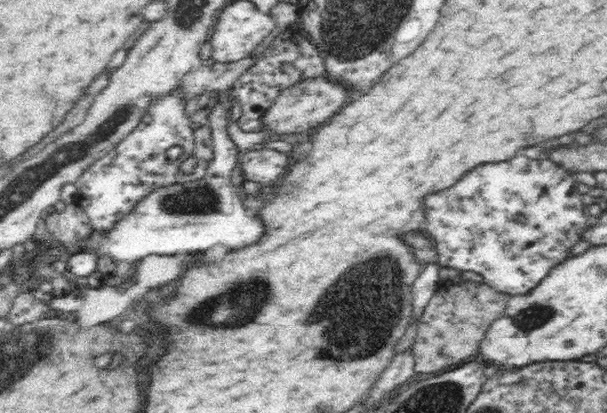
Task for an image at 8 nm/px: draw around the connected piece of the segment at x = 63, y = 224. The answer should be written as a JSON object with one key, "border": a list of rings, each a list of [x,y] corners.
{"border":[[[67,204],[60,213],[50,210],[45,213],[46,229],[56,238],[56,242],[70,247],[83,244],[92,231],[84,210],[75,204]]]}

